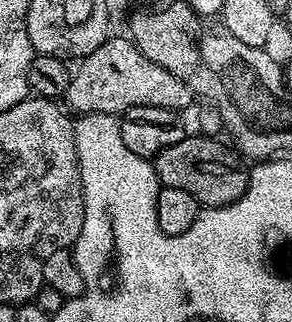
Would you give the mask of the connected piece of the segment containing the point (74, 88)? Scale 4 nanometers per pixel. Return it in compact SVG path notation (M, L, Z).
M111 35L96 51L81 58L79 69L73 70L70 82L64 94L64 105L75 114L113 113L121 115L132 107L164 107L175 111L183 111L196 101L196 94L184 83L184 79L176 79L172 71L160 67L160 63L152 63L148 55L144 55L129 36Z

